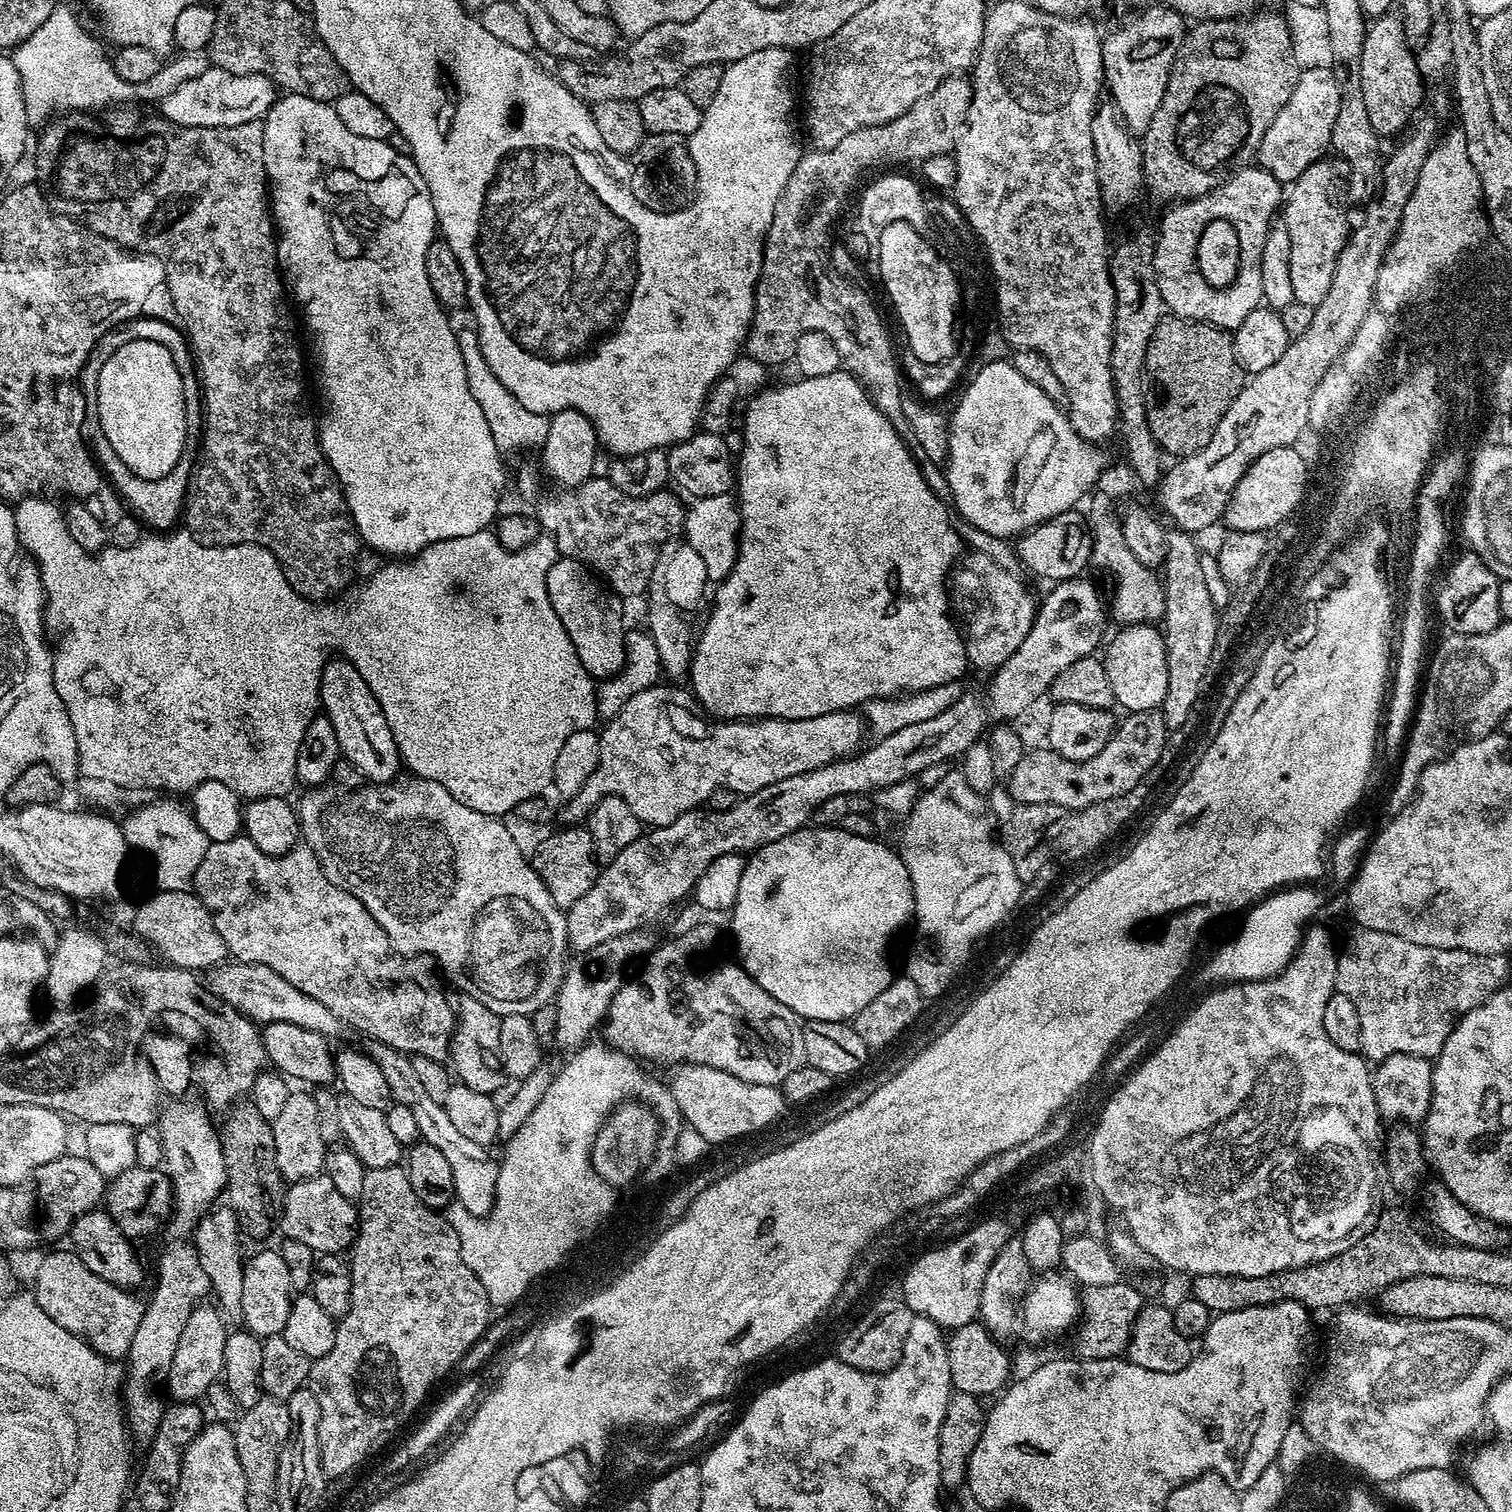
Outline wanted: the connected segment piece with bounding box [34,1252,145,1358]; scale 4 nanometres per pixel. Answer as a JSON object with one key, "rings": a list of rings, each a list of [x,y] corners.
{"rings":[[[52,1252],[40,1260],[36,1268],[36,1289],[34,1295],[38,1306],[66,1330],[81,1336],[99,1356],[109,1358],[127,1357],[130,1342],[134,1342],[134,1330],[142,1322],[145,1301],[139,1300],[128,1290],[106,1290],[96,1292],[93,1296],[64,1296],[64,1256]]]}

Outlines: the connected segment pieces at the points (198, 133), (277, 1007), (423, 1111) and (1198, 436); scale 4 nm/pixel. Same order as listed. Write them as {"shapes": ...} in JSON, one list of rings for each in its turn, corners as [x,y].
{"shapes":[[[[163,118],[157,121],[156,129],[139,137],[144,144],[162,144],[160,158],[154,158],[152,176],[129,183],[122,194],[110,194],[104,198],[82,198],[82,194],[66,194],[63,199],[75,202],[78,208],[88,215],[87,227],[96,235],[104,236],[122,248],[163,257],[165,261],[170,262],[166,272],[166,283],[170,298],[174,300],[174,307],[178,310],[179,327],[192,354],[194,376],[200,379],[200,392],[204,395],[202,447],[192,471],[192,481],[188,483],[188,495],[184,497],[182,520],[183,523],[188,523],[187,531],[199,544],[207,544],[210,548],[229,548],[235,544],[253,544],[264,548],[276,555],[276,560],[284,570],[284,577],[298,595],[305,596],[307,600],[327,601],[333,594],[343,593],[349,587],[347,584],[356,572],[356,559],[360,556],[362,541],[348,509],[348,498],[320,445],[317,417],[312,417],[312,412],[308,409],[308,400],[304,397],[304,356],[296,345],[296,336],[292,333],[292,320],[288,317],[289,301],[286,299],[286,284],[278,267],[277,237],[274,235],[274,221],[270,215],[270,189],[264,175],[264,125],[261,121],[251,120],[242,126],[229,128],[180,128]]],[[[225,962],[212,968],[210,975],[212,993],[259,1025],[294,1022],[294,1026],[302,1026],[302,1030],[314,1030],[314,1034],[322,1034],[329,1038],[335,1038],[340,1032],[342,1021],[334,1010],[330,1010],[318,998],[304,992],[298,985],[292,984],[270,966]]],[[[379,1042],[373,1043],[371,1046],[373,1047],[370,1048],[371,1058],[374,1062],[378,1062],[378,1070],[382,1070],[386,1082],[390,1082],[393,1101],[410,1106],[414,1119],[418,1121],[418,1130],[423,1141],[432,1146],[438,1146],[438,1150],[442,1150],[442,1154],[446,1154],[446,1158],[449,1159],[450,1166],[454,1170],[455,1199],[466,1211],[475,1216],[487,1215],[492,1211],[492,1204],[496,1201],[500,1160],[492,1157],[488,1153],[491,1151],[485,1145],[466,1138],[466,1134],[462,1134],[458,1130],[458,1126],[454,1126],[454,1122],[450,1122],[450,1114],[446,1114],[444,1105],[434,1102],[434,1098],[430,1098],[426,1086],[422,1086],[411,1059],[405,1053]]],[[[1171,314],[1165,315],[1150,334],[1144,372],[1151,395],[1156,395],[1156,401],[1148,404],[1149,430],[1172,458],[1194,454],[1214,438],[1222,414],[1230,410],[1230,402],[1238,398],[1246,383],[1246,369],[1236,356],[1231,331]]]]}

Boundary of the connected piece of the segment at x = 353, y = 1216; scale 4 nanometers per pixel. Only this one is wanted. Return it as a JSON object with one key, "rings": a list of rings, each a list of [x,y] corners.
{"rings":[[[323,1174],[318,1176],[311,1176],[310,1178],[306,1178],[305,1180],[295,1181],[295,1183],[293,1183],[291,1187],[289,1187],[287,1191],[285,1191],[282,1211],[278,1217],[278,1228],[279,1231],[282,1230],[285,1232],[283,1235],[287,1237],[287,1239],[293,1240],[294,1242],[303,1242],[304,1245],[310,1246],[310,1250],[314,1253],[323,1254],[325,1252],[335,1252],[337,1254],[340,1254],[345,1250],[351,1249],[356,1239],[356,1233],[358,1231],[358,1208],[357,1205],[346,1196],[346,1194],[342,1194],[342,1192],[338,1190],[338,1186],[334,1186],[334,1182],[330,1177]]]}

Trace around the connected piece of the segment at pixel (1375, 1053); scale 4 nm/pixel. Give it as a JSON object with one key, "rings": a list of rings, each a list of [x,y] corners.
{"rings":[[[1359,926],[1353,929],[1336,958],[1336,991],[1346,994],[1358,1009],[1358,1023],[1362,1026],[1360,1052],[1369,1061],[1379,1062],[1390,1058],[1390,1054],[1439,1056],[1442,1046],[1456,1029],[1456,1023],[1509,983],[1507,955],[1474,954],[1457,948],[1446,950],[1410,942],[1398,934],[1386,934],[1382,930]]]}

